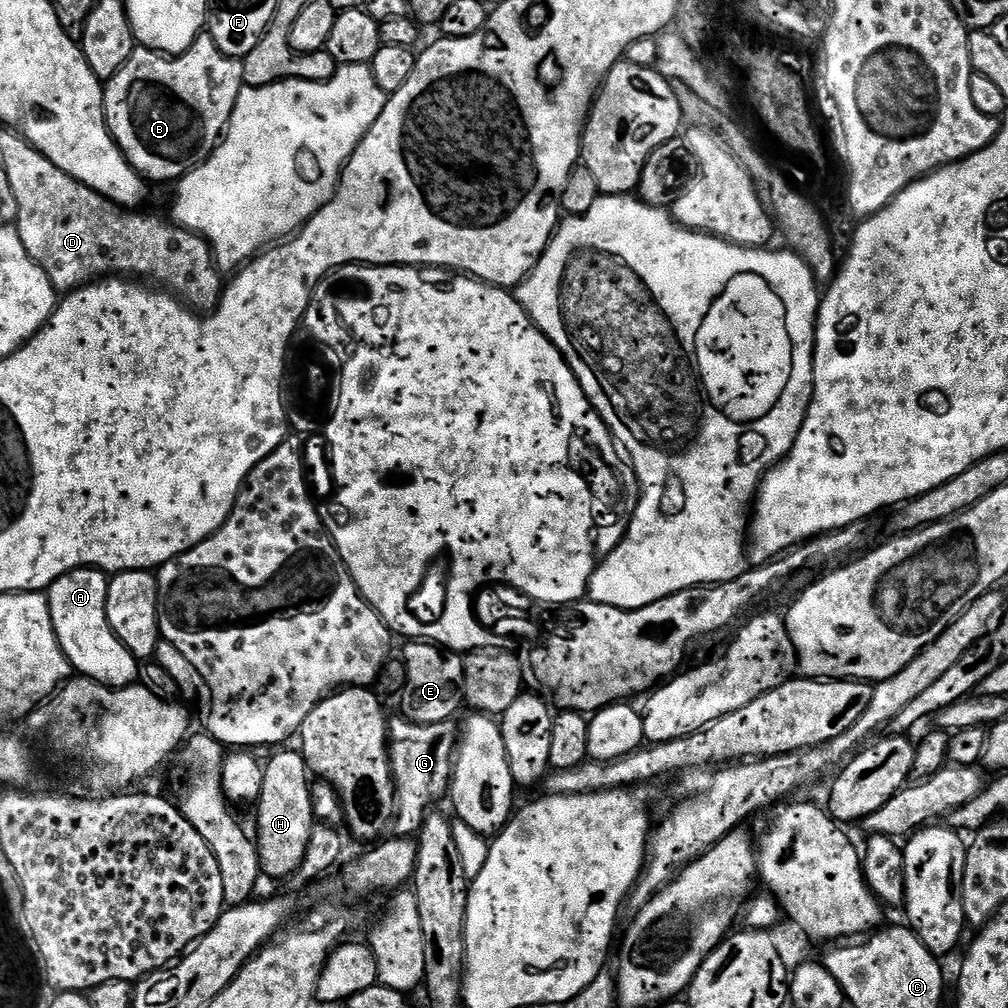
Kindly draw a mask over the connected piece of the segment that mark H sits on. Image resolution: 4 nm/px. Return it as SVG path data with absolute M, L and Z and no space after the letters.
M288 750L273 751L276 753L263 765L261 794L254 804L256 809L254 841L265 877L288 876L291 872L301 871L314 825L312 784L308 764L299 751L284 751Z

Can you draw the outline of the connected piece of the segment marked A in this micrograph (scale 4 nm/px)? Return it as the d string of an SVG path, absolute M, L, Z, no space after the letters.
M75 568L73 572L62 574L62 578L58 578L46 589L50 618L54 622L54 634L66 658L81 677L105 684L107 688L129 688L131 684L139 681L142 664L134 654L130 654L130 650L126 650L126 646L122 646L114 630L110 630L110 622L106 618L108 581L109 577L99 568Z

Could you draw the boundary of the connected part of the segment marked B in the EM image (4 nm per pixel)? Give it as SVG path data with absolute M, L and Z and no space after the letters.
M201 34L180 56L165 56L162 52L152 52L149 48L140 46L133 52L132 57L124 63L122 70L118 70L118 74L114 74L114 78L107 81L104 90L104 121L107 122L114 142L120 147L122 154L128 159L132 169L140 173L145 181L172 180L171 182L176 182L179 181L180 177L186 175L188 171L196 167L197 164L203 164L208 159L208 155L220 143L224 131L228 128L234 106L238 102L238 94L244 87L246 85L244 83L243 59L222 54L222 50L218 50L218 46L213 42L212 37L207 34Z

